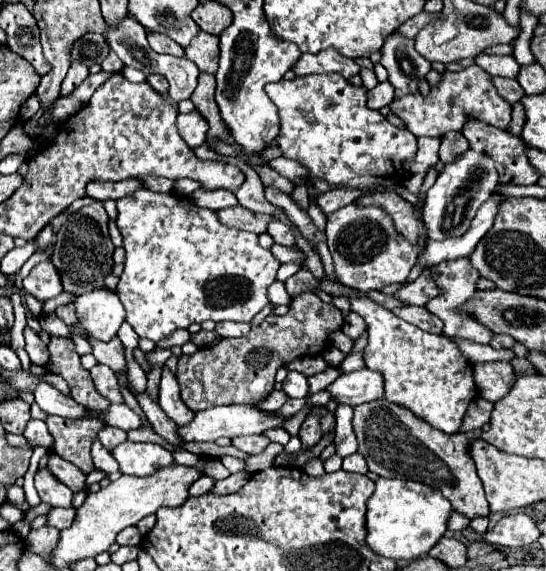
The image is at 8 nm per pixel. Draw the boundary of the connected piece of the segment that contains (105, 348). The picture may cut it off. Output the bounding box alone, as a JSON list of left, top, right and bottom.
[91,337,127,373]

